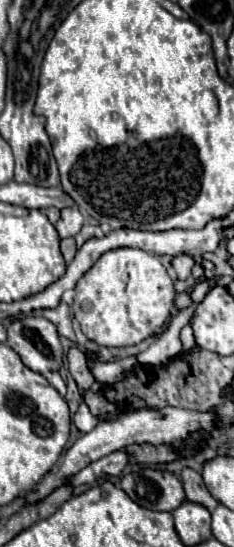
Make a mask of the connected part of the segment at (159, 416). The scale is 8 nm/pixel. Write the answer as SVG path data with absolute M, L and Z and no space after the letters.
M163 407L159 411L151 411L151 409L141 409L141 411L131 411L131 413L123 413L113 421L99 421L97 427L91 433L81 435L75 445L65 453L61 467L55 473L47 473L43 477L43 481L37 485L35 491L31 491L27 495L27 501L39 501L43 497L47 497L53 489L57 489L65 479L69 479L71 475L75 475L77 471L81 471L85 465L89 465L89 461L97 461L113 451L119 451L121 447L127 447L131 443L153 443L153 445L179 445L191 431L195 429L205 429L207 433L213 433L215 427L215 415L213 413L195 413L195 411L187 411L187 409L177 409L177 407Z

